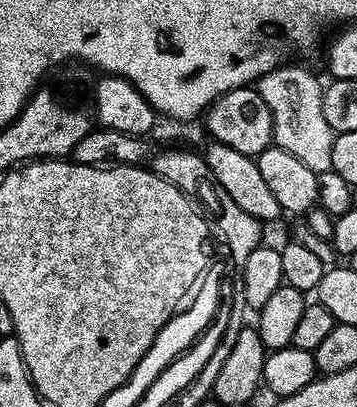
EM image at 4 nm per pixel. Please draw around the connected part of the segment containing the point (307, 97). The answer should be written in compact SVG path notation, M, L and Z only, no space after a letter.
M284 64L273 72L259 78L255 89L273 114L275 142L293 152L303 164L313 168L315 173L331 169L334 131L323 114L322 96L324 85L318 78L301 66Z

